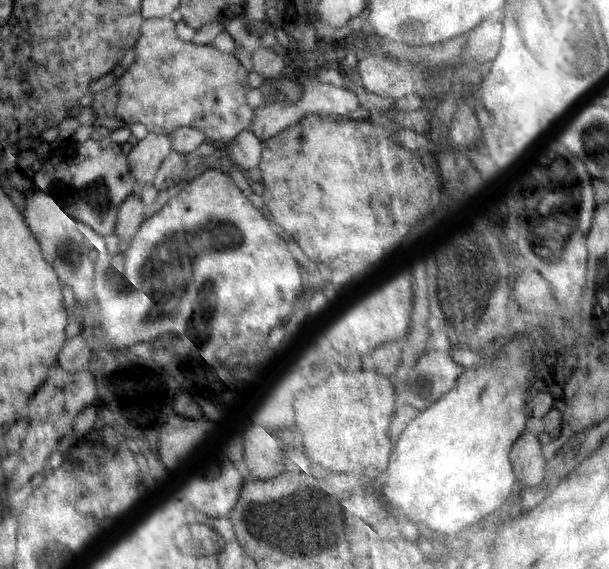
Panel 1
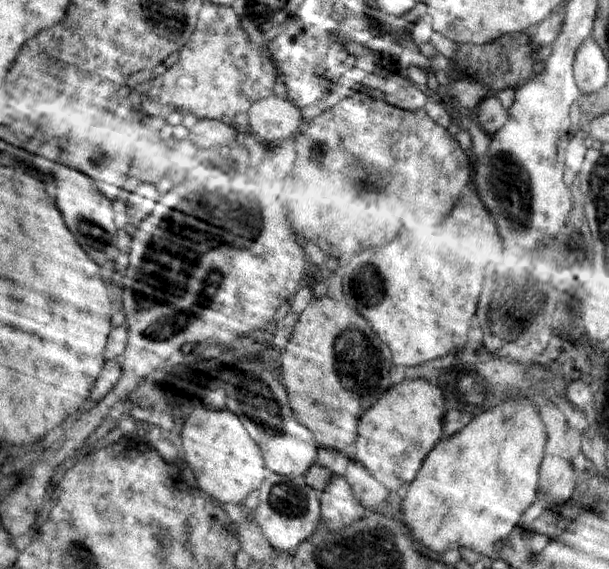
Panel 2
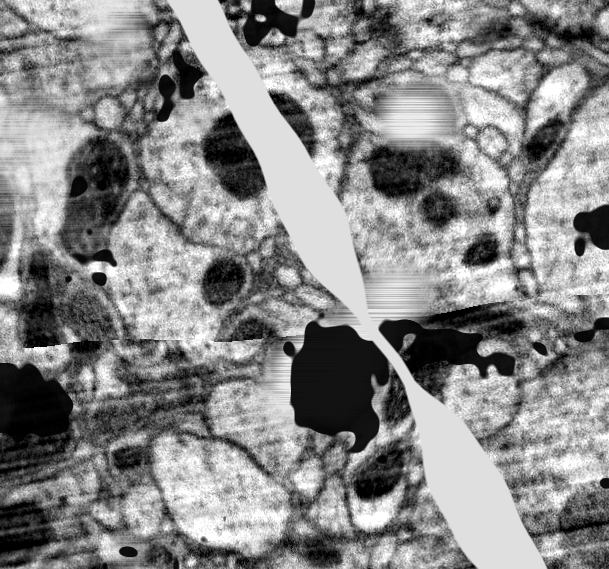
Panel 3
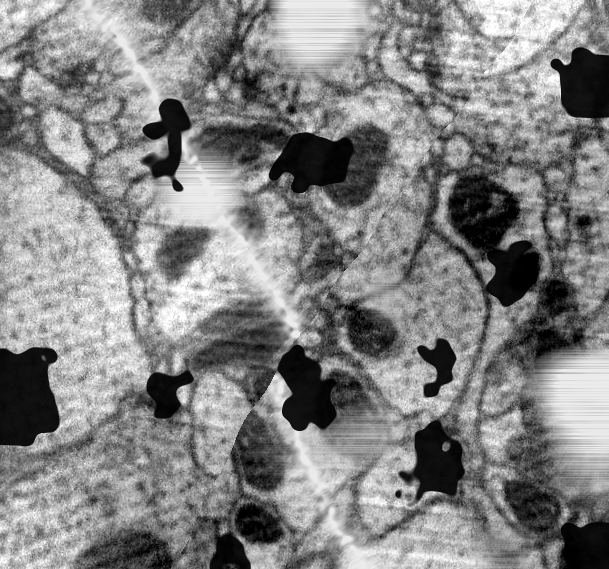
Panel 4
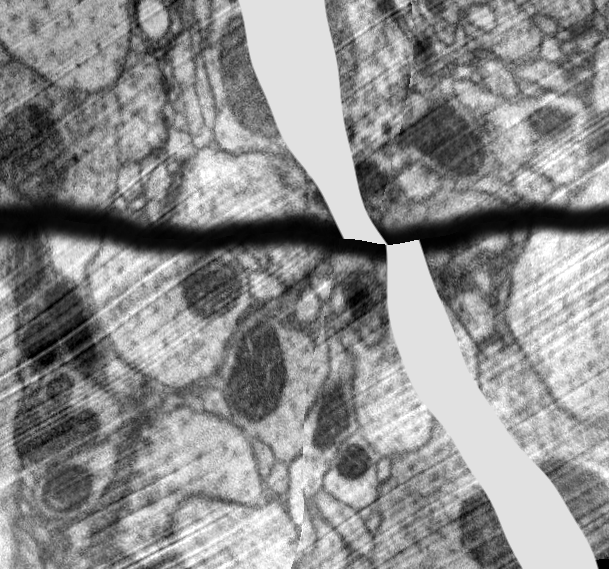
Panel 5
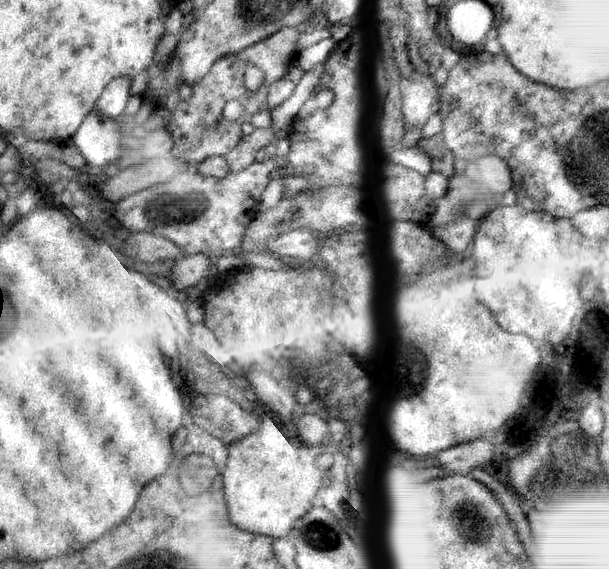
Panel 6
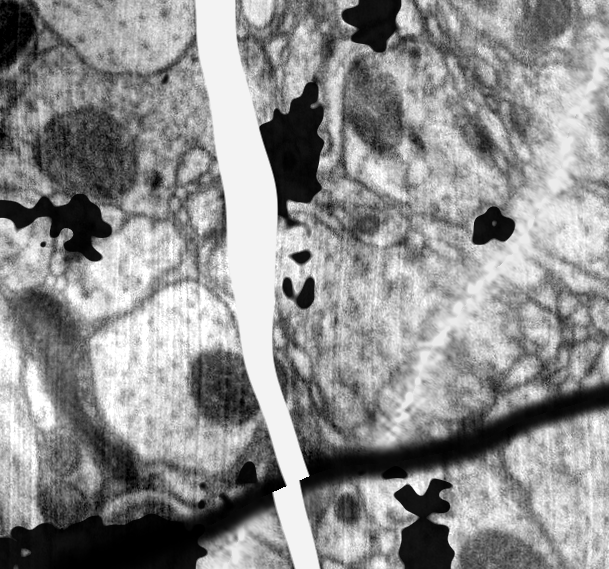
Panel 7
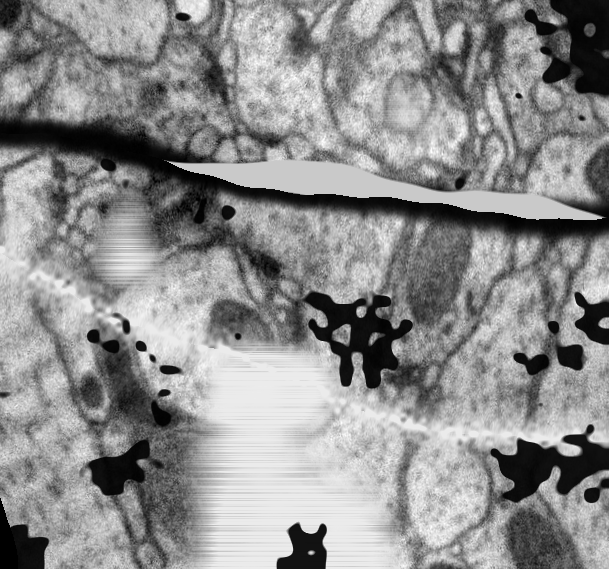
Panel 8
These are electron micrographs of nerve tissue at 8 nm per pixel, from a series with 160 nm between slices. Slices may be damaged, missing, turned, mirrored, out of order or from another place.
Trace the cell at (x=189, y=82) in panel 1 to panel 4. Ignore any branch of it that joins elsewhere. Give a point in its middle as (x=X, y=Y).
(x=202, y=42)

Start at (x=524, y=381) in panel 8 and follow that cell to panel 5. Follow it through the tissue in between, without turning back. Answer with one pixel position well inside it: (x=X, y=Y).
(x=477, y=316)

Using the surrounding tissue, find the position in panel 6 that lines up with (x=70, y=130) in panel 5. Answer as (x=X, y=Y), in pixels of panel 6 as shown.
(x=576, y=126)

